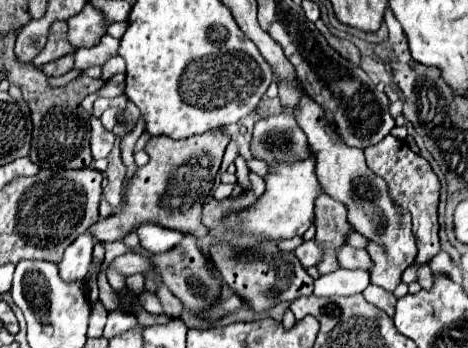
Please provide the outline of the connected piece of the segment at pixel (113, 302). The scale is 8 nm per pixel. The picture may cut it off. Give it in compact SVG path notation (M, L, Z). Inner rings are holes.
M104 272L98 274L98 286L100 286L100 302L102 302L102 306L104 306L108 312L112 312L114 308L120 308L120 298L118 298L118 294L110 288Z

